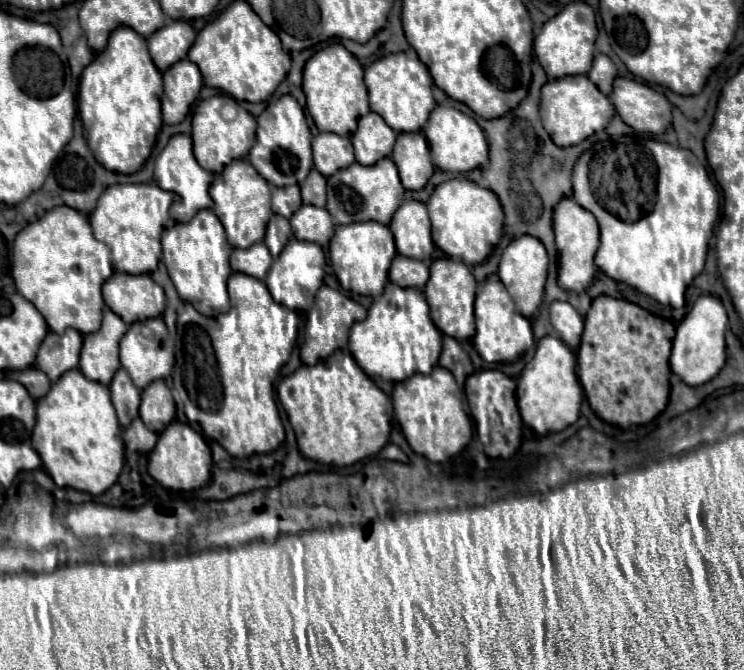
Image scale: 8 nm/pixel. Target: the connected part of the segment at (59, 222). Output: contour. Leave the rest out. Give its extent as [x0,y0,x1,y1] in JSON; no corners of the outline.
[12,206,112,334]

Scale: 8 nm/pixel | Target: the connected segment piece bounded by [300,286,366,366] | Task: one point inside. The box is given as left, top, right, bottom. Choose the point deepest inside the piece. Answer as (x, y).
(328, 324)

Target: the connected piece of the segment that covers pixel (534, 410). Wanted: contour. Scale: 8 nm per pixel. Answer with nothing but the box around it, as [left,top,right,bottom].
[518,336,582,434]

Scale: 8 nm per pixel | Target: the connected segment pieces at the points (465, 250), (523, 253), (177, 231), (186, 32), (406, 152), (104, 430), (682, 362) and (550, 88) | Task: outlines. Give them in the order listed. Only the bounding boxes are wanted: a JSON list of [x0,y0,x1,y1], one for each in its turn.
[[426,178,504,264],[498,236,548,318],[161,210,232,316],[148,20,196,72],[392,132,434,190],[32,370,124,494],[670,294,728,386],[540,76,614,146]]

